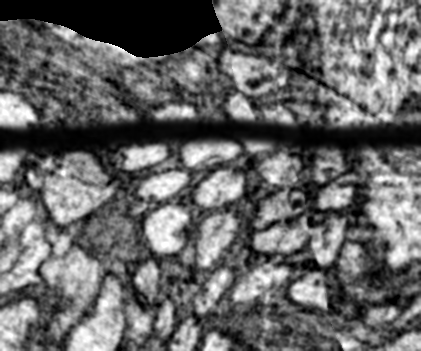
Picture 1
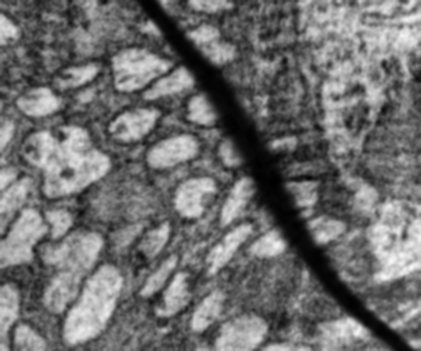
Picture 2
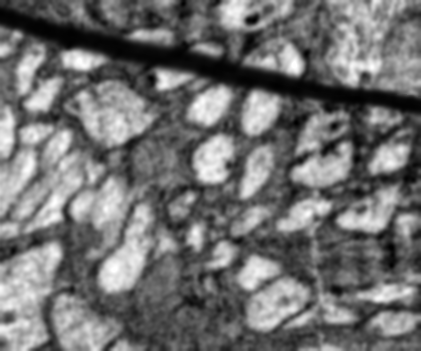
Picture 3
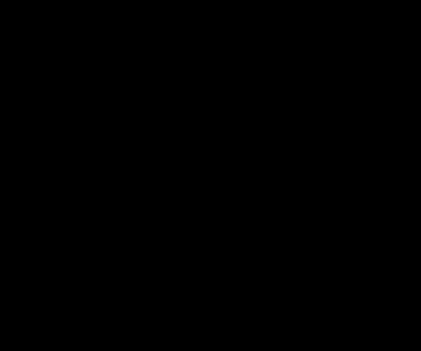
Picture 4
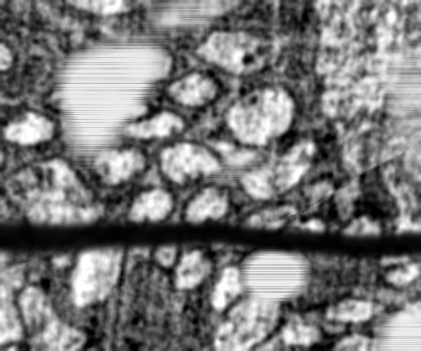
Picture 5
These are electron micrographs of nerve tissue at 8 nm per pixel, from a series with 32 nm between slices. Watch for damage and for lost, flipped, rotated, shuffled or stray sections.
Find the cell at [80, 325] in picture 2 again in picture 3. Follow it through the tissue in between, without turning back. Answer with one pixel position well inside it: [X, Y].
[119, 273]

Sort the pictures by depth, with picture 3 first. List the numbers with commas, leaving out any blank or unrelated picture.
3, 1, 5, 2

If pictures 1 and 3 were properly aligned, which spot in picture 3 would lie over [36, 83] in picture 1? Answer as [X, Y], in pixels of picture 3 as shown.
[16, 2]

